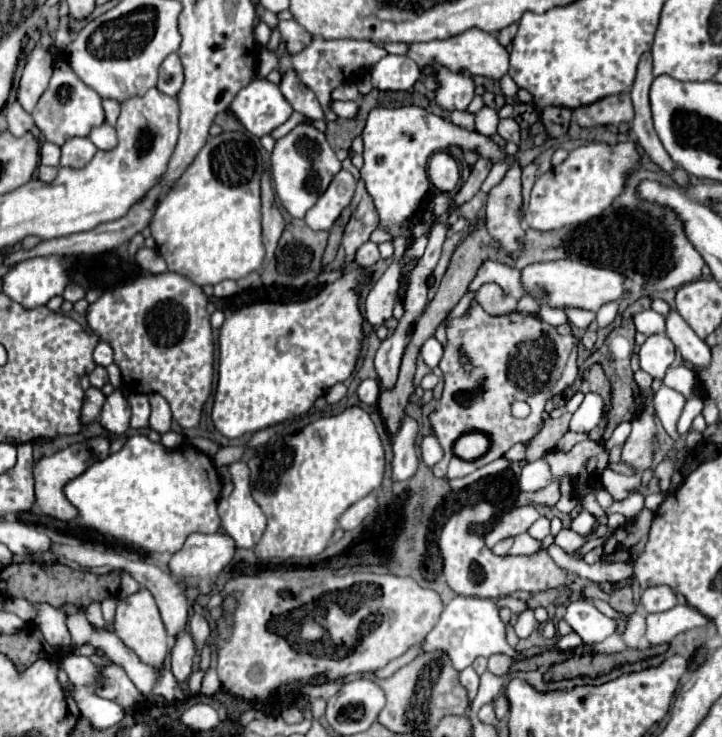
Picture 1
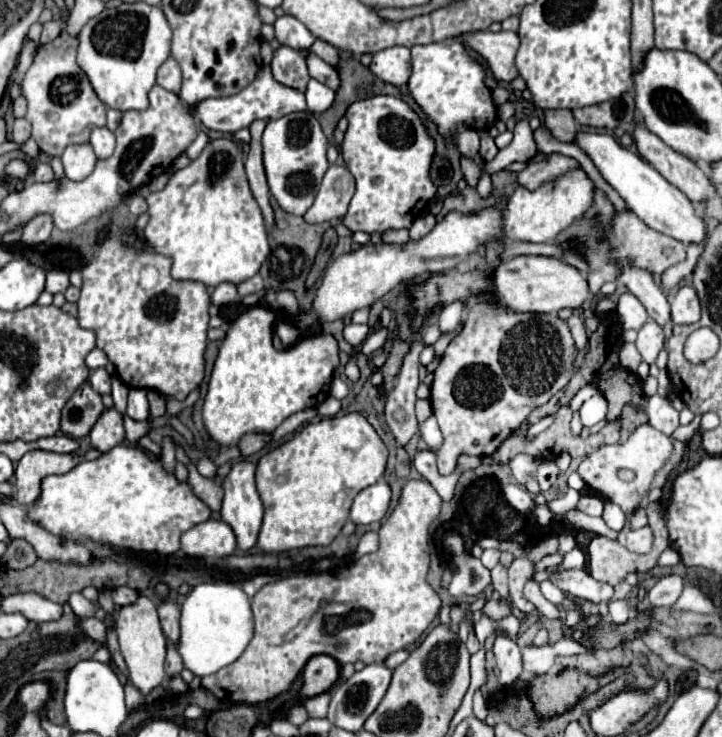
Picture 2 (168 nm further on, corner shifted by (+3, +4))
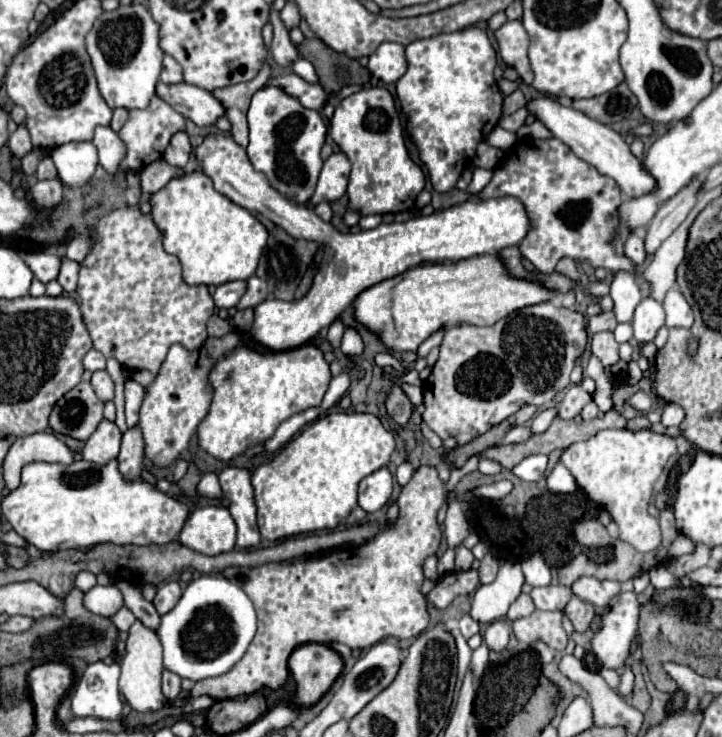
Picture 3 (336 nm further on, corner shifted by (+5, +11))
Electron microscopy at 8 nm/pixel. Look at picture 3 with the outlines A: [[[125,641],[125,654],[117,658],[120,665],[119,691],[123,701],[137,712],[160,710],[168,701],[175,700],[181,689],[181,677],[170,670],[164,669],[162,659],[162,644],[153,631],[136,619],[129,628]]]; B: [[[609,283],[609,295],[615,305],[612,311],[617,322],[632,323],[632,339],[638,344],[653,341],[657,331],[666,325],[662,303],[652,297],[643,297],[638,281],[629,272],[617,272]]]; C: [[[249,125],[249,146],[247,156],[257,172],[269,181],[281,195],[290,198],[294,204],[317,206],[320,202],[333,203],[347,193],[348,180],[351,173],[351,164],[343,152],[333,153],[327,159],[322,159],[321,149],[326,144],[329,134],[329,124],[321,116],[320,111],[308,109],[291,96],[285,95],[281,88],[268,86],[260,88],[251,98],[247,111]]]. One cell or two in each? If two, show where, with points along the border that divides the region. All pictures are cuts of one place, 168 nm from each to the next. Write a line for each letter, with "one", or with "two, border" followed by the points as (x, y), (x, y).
A: two, border (164, 669), (161, 673), (161, 690), (167, 701)
B: two, border (644, 297), (634, 309), (631, 318), (632, 322)
C: two, border (324, 159), (316, 181), (308, 202)

